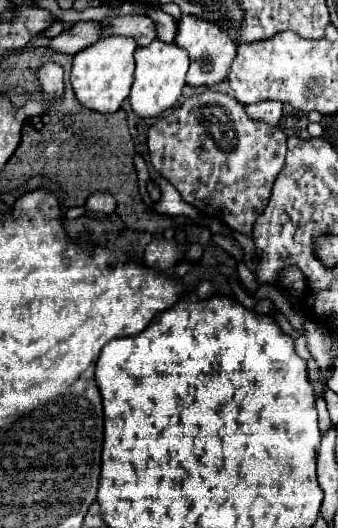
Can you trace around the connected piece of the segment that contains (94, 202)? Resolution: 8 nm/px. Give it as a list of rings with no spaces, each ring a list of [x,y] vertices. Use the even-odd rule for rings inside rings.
[[[93,193],[87,199],[85,209],[93,211],[93,213],[113,213],[115,211],[115,199],[109,193]]]

